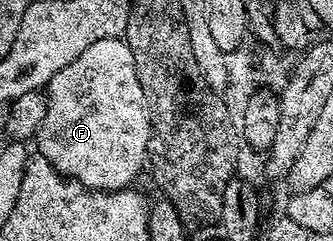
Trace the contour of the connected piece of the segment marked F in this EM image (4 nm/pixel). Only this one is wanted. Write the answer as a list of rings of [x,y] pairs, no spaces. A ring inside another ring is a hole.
[[[123,38],[115,40],[103,40],[102,42],[94,42],[94,46],[90,46],[83,54],[78,54],[78,58],[74,58],[74,62],[70,62],[70,66],[66,66],[62,70],[58,70],[58,74],[54,74],[54,78],[46,86],[46,118],[42,118],[42,126],[37,130],[34,137],[35,151],[42,158],[46,158],[46,162],[50,162],[50,166],[54,166],[54,170],[58,170],[61,176],[76,180],[83,188],[91,188],[93,192],[123,192],[136,180],[136,175],[140,171],[145,171],[146,161],[148,158],[148,139],[152,133],[150,126],[150,118],[148,117],[148,107],[144,101],[142,94],[142,86],[140,85],[140,76],[136,72],[134,66],[134,54],[130,54],[130,46],[128,41]]]

